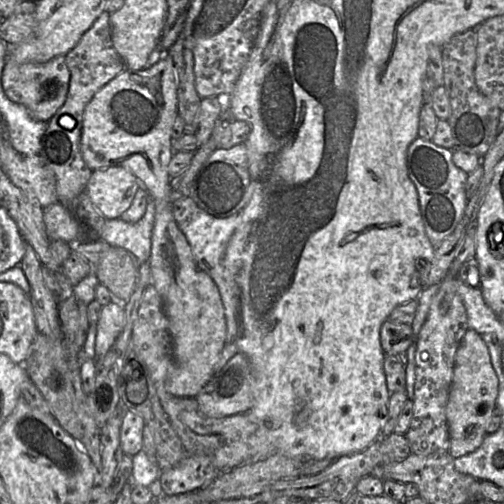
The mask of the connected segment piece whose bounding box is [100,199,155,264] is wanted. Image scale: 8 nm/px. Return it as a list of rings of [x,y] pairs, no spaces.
[[[149,199],[144,216],[135,223],[120,218],[106,219],[100,239],[111,246],[121,247],[132,253],[139,264],[149,261],[155,221],[155,204]]]

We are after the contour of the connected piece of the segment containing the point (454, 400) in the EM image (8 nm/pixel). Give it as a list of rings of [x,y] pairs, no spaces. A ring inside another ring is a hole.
[[[473,329],[464,334],[456,352],[452,384],[446,406],[449,425],[449,453],[456,459],[478,449],[485,436],[498,397],[498,378],[491,364],[488,347]]]

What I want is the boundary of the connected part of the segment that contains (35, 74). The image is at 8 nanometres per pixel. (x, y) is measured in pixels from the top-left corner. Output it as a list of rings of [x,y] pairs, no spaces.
[[[57,56],[43,63],[23,64],[7,58],[1,81],[3,90],[11,101],[24,105],[33,118],[48,122],[66,100],[70,71],[66,66],[65,56]]]

